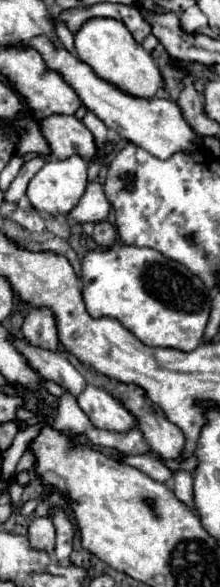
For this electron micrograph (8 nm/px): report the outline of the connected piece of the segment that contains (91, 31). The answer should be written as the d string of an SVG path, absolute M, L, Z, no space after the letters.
M89 18L75 34L75 50L77 58L89 64L97 76L119 84L119 88L127 88L127 92L135 92L135 96L155 96L155 92L163 88L161 72L151 54L137 44L127 26L115 18Z

